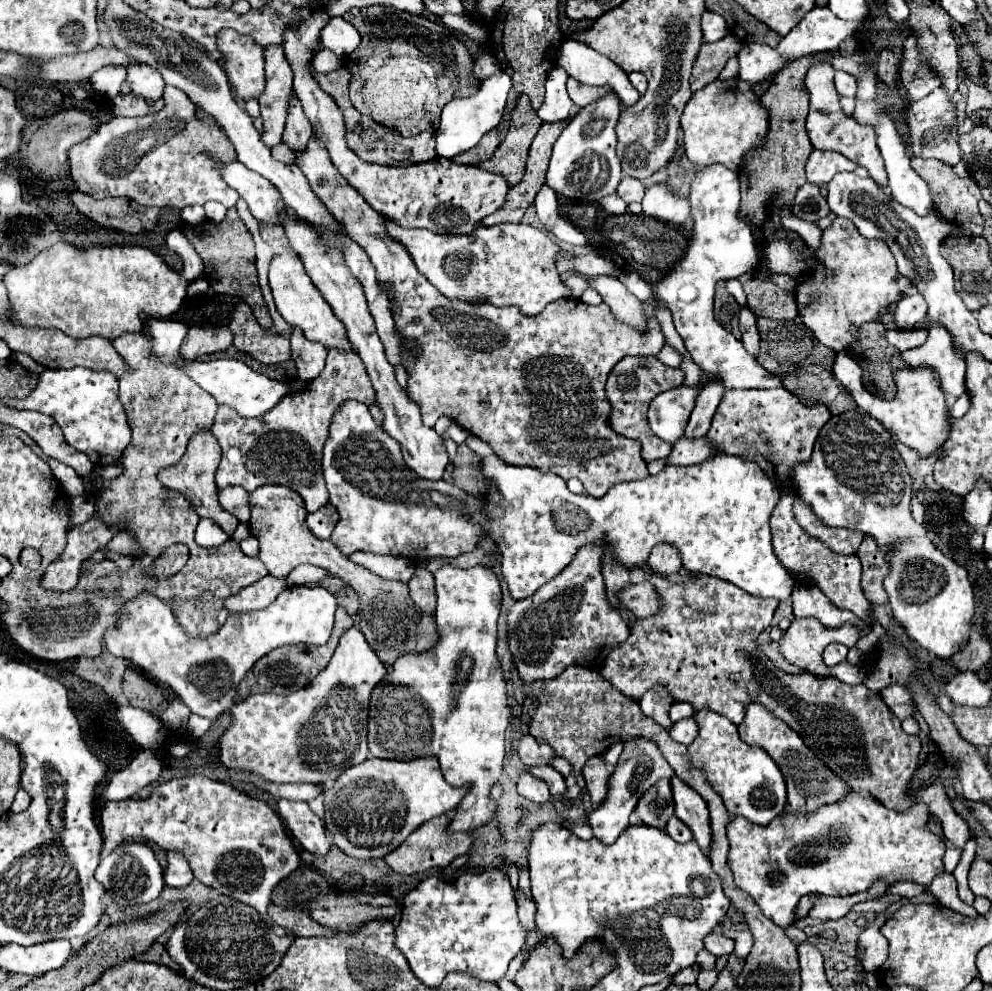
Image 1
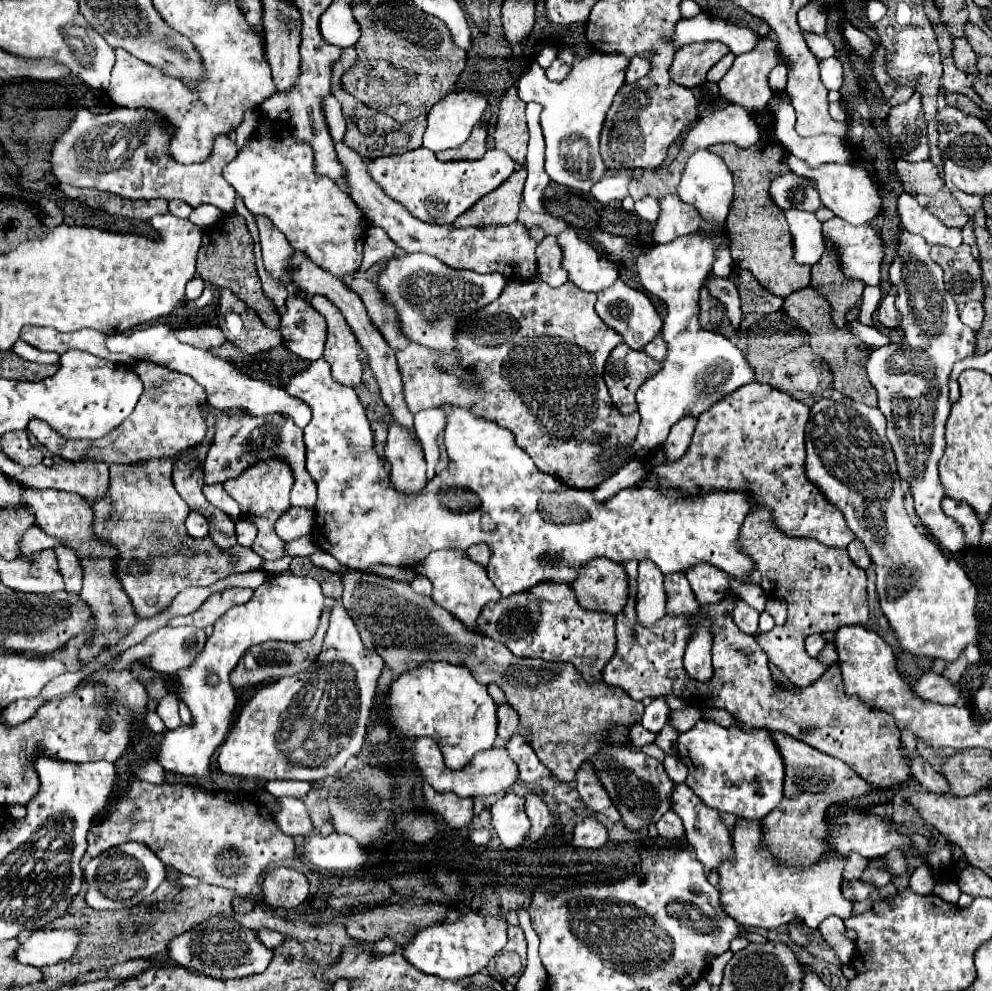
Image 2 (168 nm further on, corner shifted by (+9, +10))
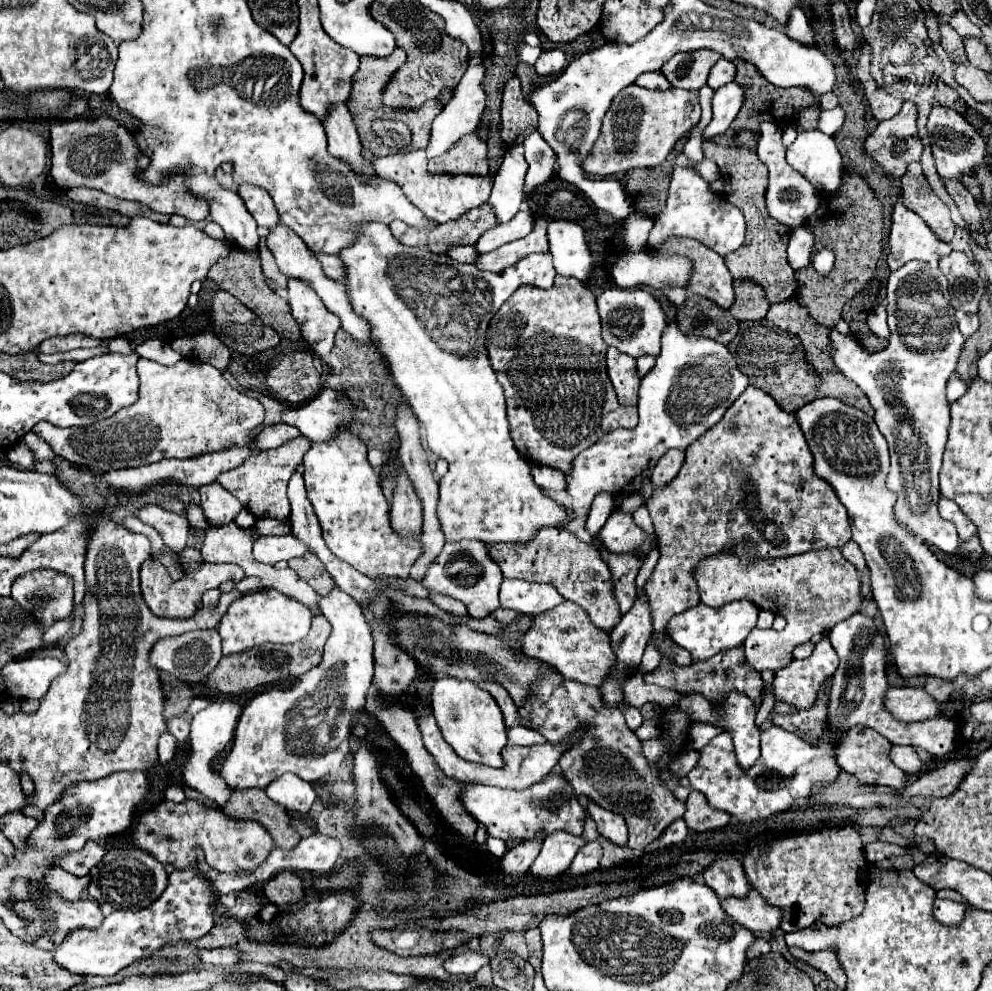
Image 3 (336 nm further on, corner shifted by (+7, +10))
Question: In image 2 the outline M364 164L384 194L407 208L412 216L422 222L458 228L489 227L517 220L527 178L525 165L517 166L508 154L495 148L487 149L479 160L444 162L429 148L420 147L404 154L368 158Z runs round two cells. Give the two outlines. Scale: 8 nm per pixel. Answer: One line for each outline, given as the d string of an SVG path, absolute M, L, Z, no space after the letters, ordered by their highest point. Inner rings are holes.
M420 147L404 154L368 158L364 164L386 196L407 208L418 220L441 225L453 225L458 216L500 187L518 167L508 154L495 148L487 149L479 160L444 162L429 148Z
M525 165L518 166L500 187L480 198L472 208L458 216L453 226L489 227L514 222L518 218L526 178L527 168Z

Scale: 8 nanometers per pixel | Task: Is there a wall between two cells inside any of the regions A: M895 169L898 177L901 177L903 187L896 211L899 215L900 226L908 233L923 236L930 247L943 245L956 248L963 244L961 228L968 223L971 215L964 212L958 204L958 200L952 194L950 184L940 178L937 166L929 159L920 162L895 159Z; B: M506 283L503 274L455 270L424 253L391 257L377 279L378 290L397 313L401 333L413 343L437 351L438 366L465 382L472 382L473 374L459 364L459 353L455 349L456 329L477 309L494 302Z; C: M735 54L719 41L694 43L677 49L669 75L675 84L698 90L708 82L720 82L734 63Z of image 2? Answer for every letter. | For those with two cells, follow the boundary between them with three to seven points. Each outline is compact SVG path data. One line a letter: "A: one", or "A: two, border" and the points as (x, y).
A: two, border (903, 193), (907, 192), (942, 222), (960, 229)
B: one
C: two, border (730, 51), (706, 73), (707, 80)

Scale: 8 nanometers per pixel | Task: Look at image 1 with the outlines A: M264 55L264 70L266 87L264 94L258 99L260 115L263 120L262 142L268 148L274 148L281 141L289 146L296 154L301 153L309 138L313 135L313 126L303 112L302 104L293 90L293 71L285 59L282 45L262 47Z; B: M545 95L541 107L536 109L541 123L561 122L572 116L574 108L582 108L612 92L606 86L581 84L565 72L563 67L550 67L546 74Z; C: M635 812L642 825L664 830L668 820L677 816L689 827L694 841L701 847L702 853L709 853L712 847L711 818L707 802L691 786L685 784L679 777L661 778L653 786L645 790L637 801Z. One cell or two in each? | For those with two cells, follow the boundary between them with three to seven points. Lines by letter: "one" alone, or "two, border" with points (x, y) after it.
A: two, border (293, 93), (289, 96), (285, 108), (282, 140)
B: two, border (569, 77), (565, 82), (565, 89), (573, 108)
C: two, border (670, 779), (674, 801), (674, 815)

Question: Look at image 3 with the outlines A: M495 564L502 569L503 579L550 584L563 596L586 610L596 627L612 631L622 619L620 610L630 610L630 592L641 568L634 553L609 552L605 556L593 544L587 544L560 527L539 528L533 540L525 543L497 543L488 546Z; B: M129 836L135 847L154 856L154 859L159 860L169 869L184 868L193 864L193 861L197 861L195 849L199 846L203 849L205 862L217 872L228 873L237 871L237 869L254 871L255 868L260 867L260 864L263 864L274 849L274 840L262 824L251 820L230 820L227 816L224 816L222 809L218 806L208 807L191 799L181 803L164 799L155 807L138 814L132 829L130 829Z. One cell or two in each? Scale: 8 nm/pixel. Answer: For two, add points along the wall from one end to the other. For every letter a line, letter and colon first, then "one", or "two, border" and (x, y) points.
A: two, border (604, 556), (604, 561), (609, 569), (612, 580), (613, 597), (620, 609)
B: one

